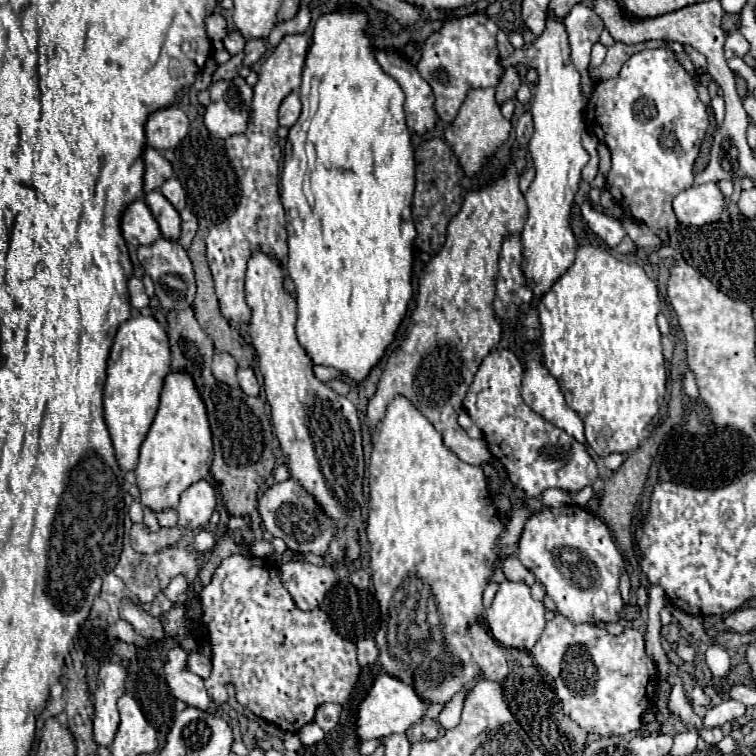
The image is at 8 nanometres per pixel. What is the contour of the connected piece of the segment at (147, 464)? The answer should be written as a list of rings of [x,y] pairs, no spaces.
[[[171,371],[165,377],[159,409],[141,445],[139,465],[135,467],[141,503],[155,513],[175,509],[179,505],[181,493],[189,485],[209,475],[211,461],[213,439],[205,415],[205,405],[201,403],[201,397],[193,387],[193,379],[189,379],[189,375],[177,375],[177,371]]]

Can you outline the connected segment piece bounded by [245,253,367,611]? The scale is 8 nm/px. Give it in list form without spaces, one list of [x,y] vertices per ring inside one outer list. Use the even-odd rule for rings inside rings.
[[[255,253],[249,259],[247,265],[247,277],[245,277],[245,293],[247,293],[247,305],[251,307],[251,323],[249,333],[253,347],[257,351],[259,359],[259,371],[265,379],[263,387],[267,393],[267,403],[271,405],[271,421],[275,435],[281,443],[281,451],[287,457],[287,469],[289,477],[295,479],[321,507],[321,511],[333,519],[335,523],[335,537],[329,543],[327,553],[323,555],[323,565],[311,565],[307,561],[289,561],[283,563],[281,569],[281,583],[291,593],[295,605],[301,611],[313,611],[323,601],[327,591],[341,579],[349,577],[351,563],[355,563],[361,555],[359,547],[359,527],[363,527],[363,449],[361,449],[361,423],[355,405],[337,393],[333,393],[329,387],[325,387],[311,371],[311,361],[305,355],[305,349],[299,345],[295,337],[295,299],[283,291],[283,267],[265,253]]]

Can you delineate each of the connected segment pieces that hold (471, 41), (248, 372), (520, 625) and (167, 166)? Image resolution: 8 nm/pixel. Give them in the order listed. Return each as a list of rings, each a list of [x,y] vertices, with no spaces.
[[[469,15],[447,21],[437,33],[433,33],[423,43],[417,71],[431,85],[435,93],[435,111],[441,121],[451,123],[457,117],[459,107],[469,89],[495,87],[501,81],[503,65],[499,61],[499,51],[495,41],[497,31],[499,27],[491,19],[483,15]]]
[[[251,367],[237,369],[237,383],[247,395],[259,395],[259,383],[255,379],[255,373]]]
[[[503,581],[499,585],[499,591],[497,591],[495,599],[493,599],[493,605],[485,611],[485,621],[487,621],[493,637],[501,645],[529,651],[529,649],[533,649],[537,639],[543,635],[543,629],[545,629],[545,605],[531,597],[529,587],[525,583]]]
[[[147,147],[143,153],[145,161],[145,193],[159,189],[167,179],[173,177],[171,163],[153,147]]]

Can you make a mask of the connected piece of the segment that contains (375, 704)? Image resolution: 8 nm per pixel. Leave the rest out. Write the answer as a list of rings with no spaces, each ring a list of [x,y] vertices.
[[[383,673],[375,679],[367,697],[359,705],[359,719],[357,719],[359,739],[367,741],[367,739],[377,739],[377,737],[387,737],[391,733],[405,733],[413,723],[417,723],[425,715],[427,707],[429,703],[421,699],[421,695],[417,693],[413,685],[401,681],[395,675]]]

